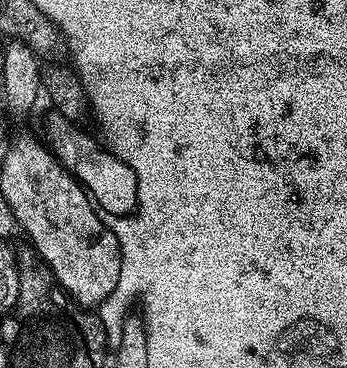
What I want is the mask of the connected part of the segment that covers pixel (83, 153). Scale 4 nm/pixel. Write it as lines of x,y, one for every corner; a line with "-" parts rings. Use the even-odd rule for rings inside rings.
51,112
46,121
48,148
56,160
78,181
89,194
91,201
103,214
122,217
122,195
138,191
136,175
128,163
124,163
101,140
89,137
75,122
64,115

